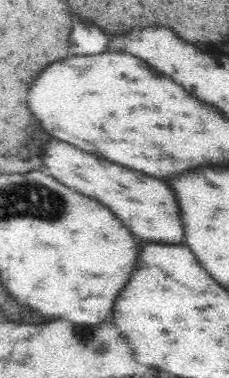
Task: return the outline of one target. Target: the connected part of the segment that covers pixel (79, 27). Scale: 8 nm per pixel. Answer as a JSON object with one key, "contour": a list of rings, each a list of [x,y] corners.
{"contour":[[[75,19],[69,41],[71,55],[97,55],[108,52],[109,39],[105,33],[93,23]]]}

